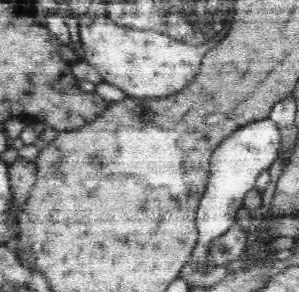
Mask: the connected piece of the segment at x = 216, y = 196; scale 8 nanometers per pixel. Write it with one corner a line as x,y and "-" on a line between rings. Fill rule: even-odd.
272,120
253,122
249,126
245,125
237,129
229,138
221,142
221,146
217,146
217,150
213,151
213,156
210,158
211,166
209,166
209,184
196,214
198,242
190,258
196,269
199,267
199,272
202,267
207,267
209,270
213,268
208,260
212,243
236,223
237,212
244,206
245,195
255,188
261,172
268,170
277,160
281,139
279,127

